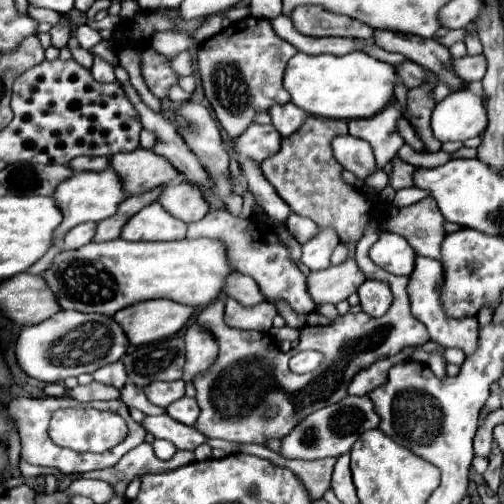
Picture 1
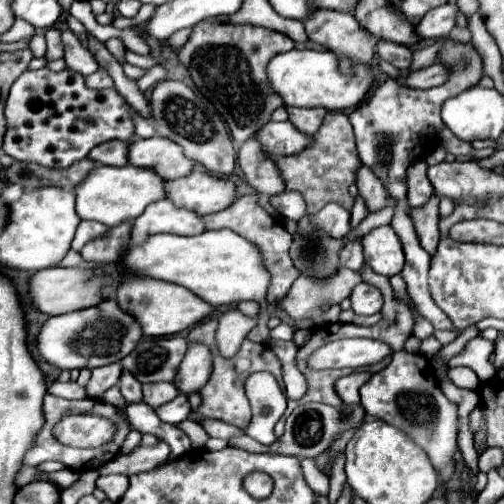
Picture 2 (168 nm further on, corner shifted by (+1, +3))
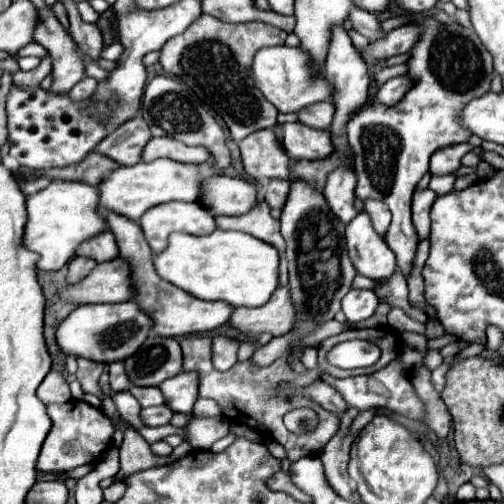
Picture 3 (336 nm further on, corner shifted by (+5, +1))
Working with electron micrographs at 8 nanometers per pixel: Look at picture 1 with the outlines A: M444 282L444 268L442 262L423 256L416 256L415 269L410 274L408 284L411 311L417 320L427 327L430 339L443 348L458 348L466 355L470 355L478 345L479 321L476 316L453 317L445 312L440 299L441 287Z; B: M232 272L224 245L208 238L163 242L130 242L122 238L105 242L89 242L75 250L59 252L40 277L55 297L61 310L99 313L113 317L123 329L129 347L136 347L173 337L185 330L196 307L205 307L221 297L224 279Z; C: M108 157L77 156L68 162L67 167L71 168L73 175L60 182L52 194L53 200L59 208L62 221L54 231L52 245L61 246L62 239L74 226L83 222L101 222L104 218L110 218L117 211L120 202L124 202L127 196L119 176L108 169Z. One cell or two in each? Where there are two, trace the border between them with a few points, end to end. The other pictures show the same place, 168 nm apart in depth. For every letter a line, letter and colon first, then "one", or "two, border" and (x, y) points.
A: one
B: two, border (194, 308), (170, 299), (154, 298), (138, 301), (120, 309), (113, 317)
C: two, border (107, 169), (90, 170), (74, 172)

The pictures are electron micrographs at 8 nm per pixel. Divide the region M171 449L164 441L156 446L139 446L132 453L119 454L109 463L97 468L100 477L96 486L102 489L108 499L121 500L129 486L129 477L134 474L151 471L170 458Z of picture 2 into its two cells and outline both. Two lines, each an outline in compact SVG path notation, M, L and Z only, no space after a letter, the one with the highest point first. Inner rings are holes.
M164 441L157 443L156 446L139 446L132 453L119 454L109 463L97 468L100 476L109 474L127 475L128 478L134 474L151 471L170 458L171 449Z
M109 474L100 476L96 480L96 486L102 489L108 499L113 501L121 500L129 486L127 475Z

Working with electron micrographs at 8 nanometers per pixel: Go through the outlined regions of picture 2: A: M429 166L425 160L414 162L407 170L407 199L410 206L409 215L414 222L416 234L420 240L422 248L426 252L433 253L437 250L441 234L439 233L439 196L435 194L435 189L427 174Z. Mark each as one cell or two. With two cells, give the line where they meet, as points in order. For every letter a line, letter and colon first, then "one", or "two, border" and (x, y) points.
A: two, border (435, 195), (423, 205), (411, 208)

